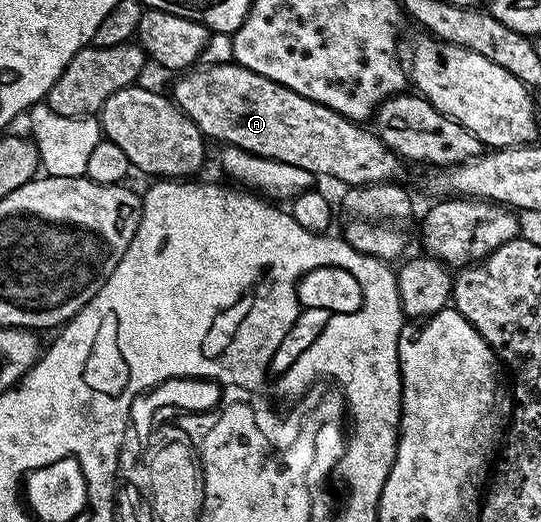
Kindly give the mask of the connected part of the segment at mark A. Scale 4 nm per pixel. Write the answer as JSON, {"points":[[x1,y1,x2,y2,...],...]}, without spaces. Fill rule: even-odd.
{"points":[[234,61,213,63,202,69,204,71,191,69,180,74,176,78,179,80,175,83,173,98,175,104,195,122,208,140,216,139,219,145,240,147,285,165,297,165,297,169,305,169,313,177,328,175,339,183,345,183,348,188,386,184,395,179,401,160,379,140,370,126,346,119,341,113,317,101,309,101,309,97,301,97,301,93,293,93,293,89,285,89,285,85,277,85,277,81,269,81,269,77,261,77,261,73,253,73,253,69,245,69]]}

